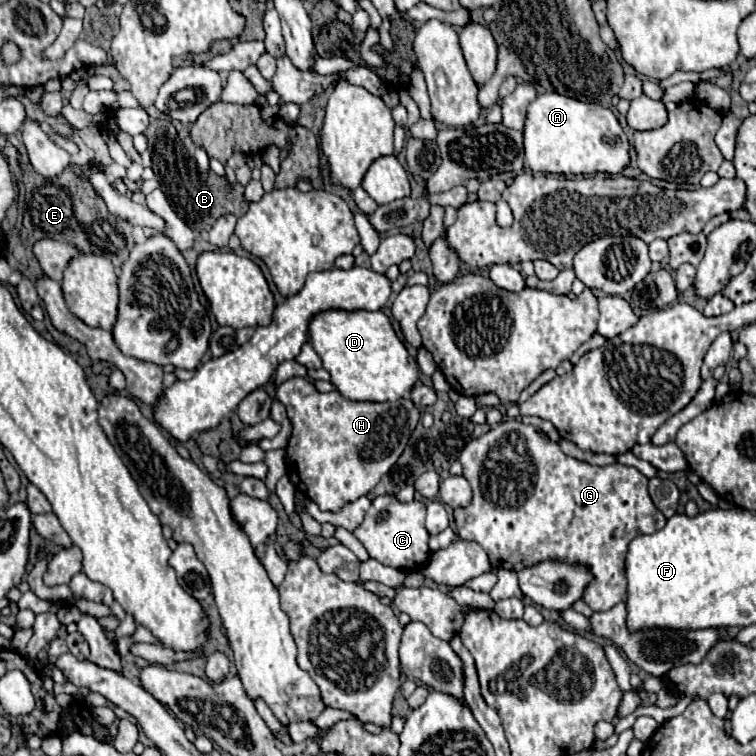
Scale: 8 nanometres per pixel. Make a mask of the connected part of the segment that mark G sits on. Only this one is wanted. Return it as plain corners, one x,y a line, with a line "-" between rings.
514,419
512,421
502,421
500,425
496,425
494,429
490,429
482,437
472,439
464,447
464,451
460,453
460,463
462,463
462,469
464,469
464,477
468,479
468,483
470,483
470,487
474,491
474,499
472,499
472,503
468,507
462,507
462,509
454,511
458,537
478,543
488,553
490,563
496,569
502,567
502,569
510,569
510,571
522,571
524,567
532,567
532,565
536,565
540,561
546,561
546,559
566,559
566,561
576,561
576,563
582,563
582,565
590,567
590,571
594,575
594,581
584,591
582,599
594,611
608,611
616,603
626,599
626,569
624,569
624,561
626,561
626,551
628,551
628,545
632,543
632,539
638,537
638,535
654,535
656,531
660,531
666,525
666,517
654,507
654,503
652,503
652,499
648,495
648,479
636,467
628,467
628,465
622,465
622,463
614,463
614,465
608,465
608,467
596,467
596,465
572,459
572,457
564,455
560,445
550,441
546,433
542,433
540,429
536,429
532,425
524,425
522,421
514,421

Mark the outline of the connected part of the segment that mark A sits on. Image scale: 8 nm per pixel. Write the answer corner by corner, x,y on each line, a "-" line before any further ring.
558,93
538,95
530,107
524,127
524,165
532,171
540,173
562,173
562,175
592,175
592,173
608,173
618,175
630,165
630,143
626,133
622,131
612,109
602,107
598,103
582,103
578,99
570,99

